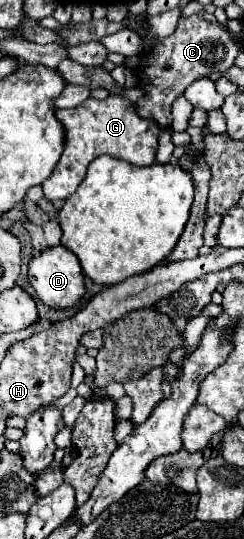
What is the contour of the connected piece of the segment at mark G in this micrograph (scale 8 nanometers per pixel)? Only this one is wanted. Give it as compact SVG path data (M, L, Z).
M111 93L103 101L87 99L73 109L59 109L57 119L65 125L67 135L65 135L65 151L59 163L55 165L53 173L41 183L43 193L49 201L67 199L69 195L73 195L79 183L83 181L89 163L101 155L125 159L141 167L155 163L161 127L157 127L153 119L141 119L137 115L137 107L133 107L133 103L121 95Z

